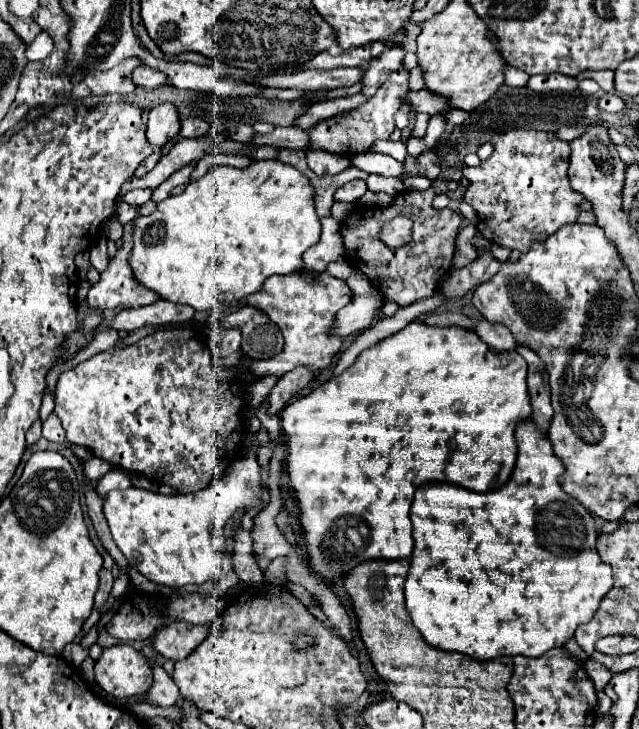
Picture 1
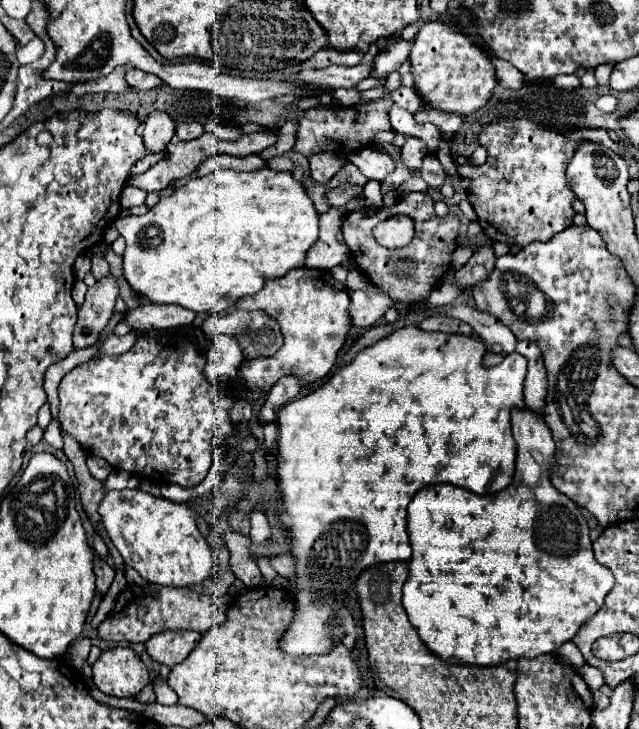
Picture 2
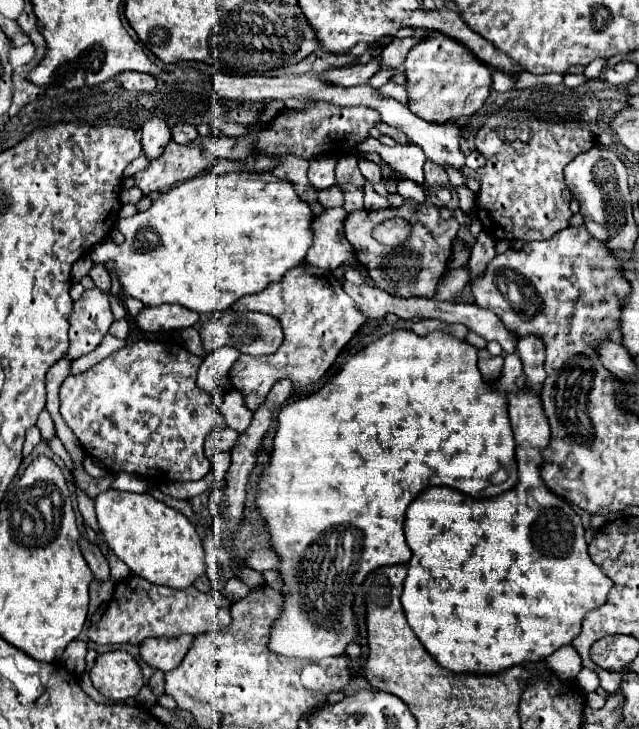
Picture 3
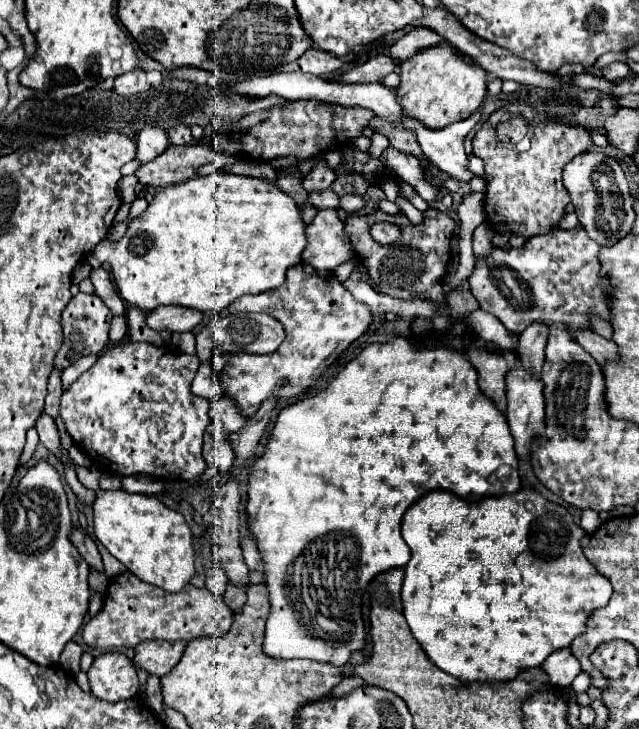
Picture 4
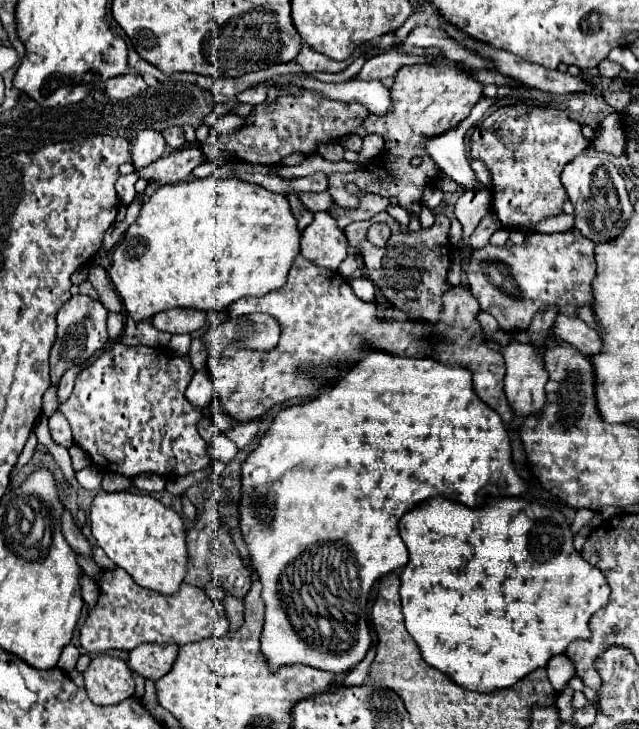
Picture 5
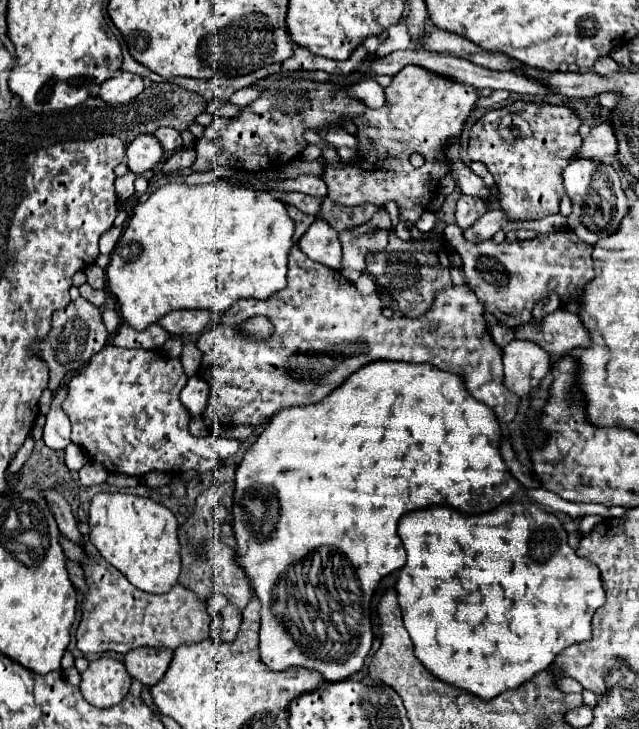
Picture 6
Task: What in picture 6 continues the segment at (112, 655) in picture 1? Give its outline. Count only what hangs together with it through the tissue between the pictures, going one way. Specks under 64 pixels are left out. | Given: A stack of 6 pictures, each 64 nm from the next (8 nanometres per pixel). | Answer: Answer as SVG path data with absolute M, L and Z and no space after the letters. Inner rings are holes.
M98 658L82 672L80 692L88 704L96 708L110 708L122 702L130 684L132 678L122 662L114 658Z

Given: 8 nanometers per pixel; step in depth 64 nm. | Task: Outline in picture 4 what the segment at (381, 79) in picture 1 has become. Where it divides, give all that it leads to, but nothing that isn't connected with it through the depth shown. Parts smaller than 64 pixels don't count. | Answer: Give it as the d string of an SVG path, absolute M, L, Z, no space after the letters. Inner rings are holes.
M414 28L410 30L404 38L400 38L392 48L390 54L398 60L408 60L410 56L414 56L416 52L424 50L424 48L432 48L442 44L444 38L440 38L440 34L430 32L428 28Z

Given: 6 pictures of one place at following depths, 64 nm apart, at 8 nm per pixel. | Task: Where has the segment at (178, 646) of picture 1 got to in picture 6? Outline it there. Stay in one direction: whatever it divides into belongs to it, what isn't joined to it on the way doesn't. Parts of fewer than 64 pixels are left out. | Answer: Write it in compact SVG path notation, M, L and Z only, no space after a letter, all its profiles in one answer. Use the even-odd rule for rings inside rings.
M140 648L124 656L124 666L134 680L140 680L144 686L154 686L166 674L170 660L172 650Z

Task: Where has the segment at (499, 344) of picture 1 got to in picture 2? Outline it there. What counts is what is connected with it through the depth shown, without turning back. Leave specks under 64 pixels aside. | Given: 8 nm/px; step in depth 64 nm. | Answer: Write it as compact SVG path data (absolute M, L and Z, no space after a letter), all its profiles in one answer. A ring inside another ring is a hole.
M456 304L448 310L444 310L444 314L470 324L474 328L474 332L480 336L482 342L486 342L490 346L500 344L506 354L514 352L518 340L514 338L514 334L508 328L504 328L504 324L500 324L498 318L492 318L486 312L480 312L478 308L472 308L470 304Z

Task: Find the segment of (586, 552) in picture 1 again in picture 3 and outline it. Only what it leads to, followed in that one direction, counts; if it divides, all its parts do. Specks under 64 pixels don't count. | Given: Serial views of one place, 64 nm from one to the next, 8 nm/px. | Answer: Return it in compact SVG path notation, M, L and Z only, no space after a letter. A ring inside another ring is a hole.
M526 388L510 392L508 414L516 440L516 488L488 500L476 500L446 486L428 488L406 510L404 536L412 558L404 580L402 608L428 654L456 674L500 674L518 664L544 660L580 634L584 616L602 606L612 588L612 580L588 556L582 520L540 480L540 452L550 442L540 394L526 392Z

